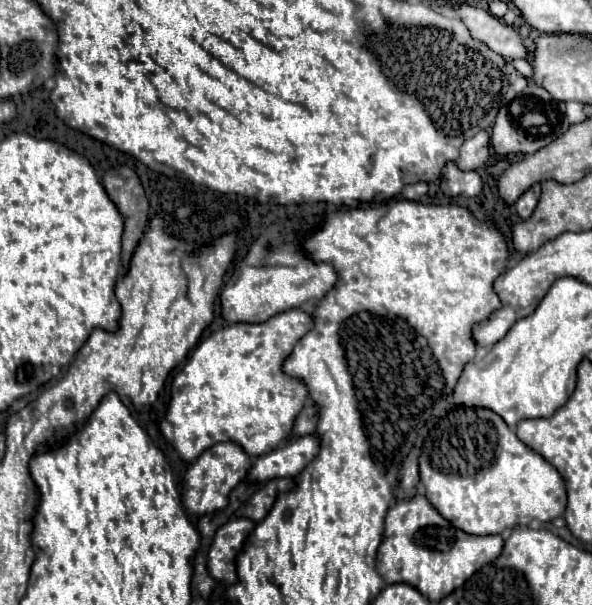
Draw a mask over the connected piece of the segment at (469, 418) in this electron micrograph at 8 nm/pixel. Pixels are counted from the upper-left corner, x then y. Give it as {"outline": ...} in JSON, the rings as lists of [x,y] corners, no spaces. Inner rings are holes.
{"outline":[[[454,407],[438,421],[436,413],[424,425],[424,447],[420,449],[420,483],[426,489],[426,499],[446,517],[454,527],[470,535],[496,535],[504,529],[528,525],[532,519],[552,521],[564,515],[566,489],[560,473],[534,449],[524,445],[516,433],[504,423],[504,419],[482,407]]]}

